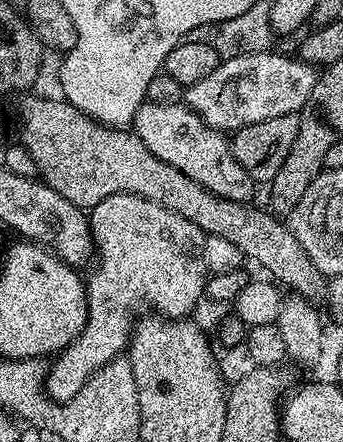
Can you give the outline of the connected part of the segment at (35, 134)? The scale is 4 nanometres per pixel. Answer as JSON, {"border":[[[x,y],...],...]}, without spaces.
{"border":[[[57,98],[22,100],[19,142],[31,160],[35,160],[40,181],[55,188],[63,200],[71,200],[71,204],[82,208],[92,208],[99,204],[99,200],[107,200],[107,196],[143,196],[183,216],[183,220],[191,220],[191,224],[198,226],[204,234],[231,240],[242,256],[248,261],[250,258],[258,262],[270,274],[266,275],[280,283],[286,291],[302,294],[310,300],[317,300],[320,294],[322,297],[326,293],[326,275],[315,268],[311,256],[303,252],[303,244],[295,240],[280,217],[249,202],[232,202],[215,196],[215,192],[207,192],[203,184],[195,184],[191,176],[183,176],[179,168],[171,168],[167,160],[159,160],[159,156],[155,156],[155,152],[151,152],[151,148],[147,148],[147,144],[143,144],[132,129],[105,126],[79,112],[79,108],[70,102]]]}

